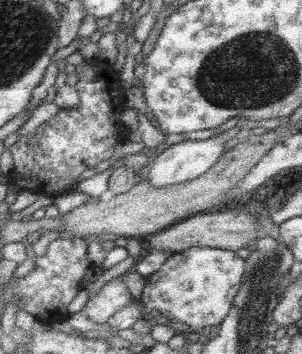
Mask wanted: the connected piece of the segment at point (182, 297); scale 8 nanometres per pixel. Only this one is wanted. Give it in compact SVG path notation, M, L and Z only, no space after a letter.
M211 246L174 252L157 273L145 278L140 301L148 311L156 309L164 317L188 325L192 334L199 334L208 325L217 330L232 309L245 268L245 259L228 249Z

